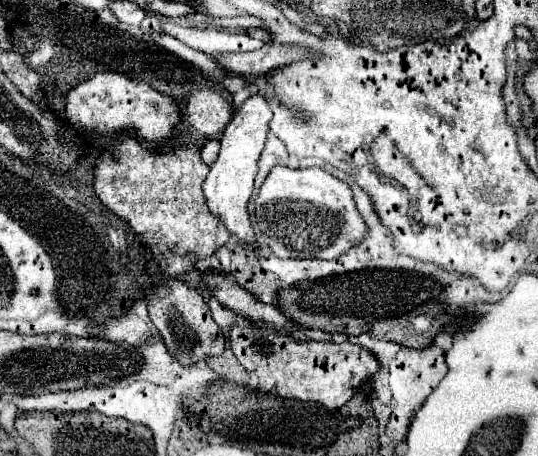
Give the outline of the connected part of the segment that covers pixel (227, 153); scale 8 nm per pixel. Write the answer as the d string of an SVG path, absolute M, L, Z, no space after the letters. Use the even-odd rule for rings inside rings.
M256 94L256 96L248 98L236 110L234 118L226 126L224 136L220 140L222 148L220 148L218 160L210 166L210 172L204 180L204 196L206 196L210 212L220 218L220 222L228 228L228 232L234 234L238 238L238 244L248 252L258 250L256 234L254 234L252 224L250 224L248 200L250 200L252 190L254 190L254 178L258 172L258 158L260 158L260 152L264 150L264 144L266 144L270 120L272 120L272 110L270 110L268 102L264 100L264 96Z

